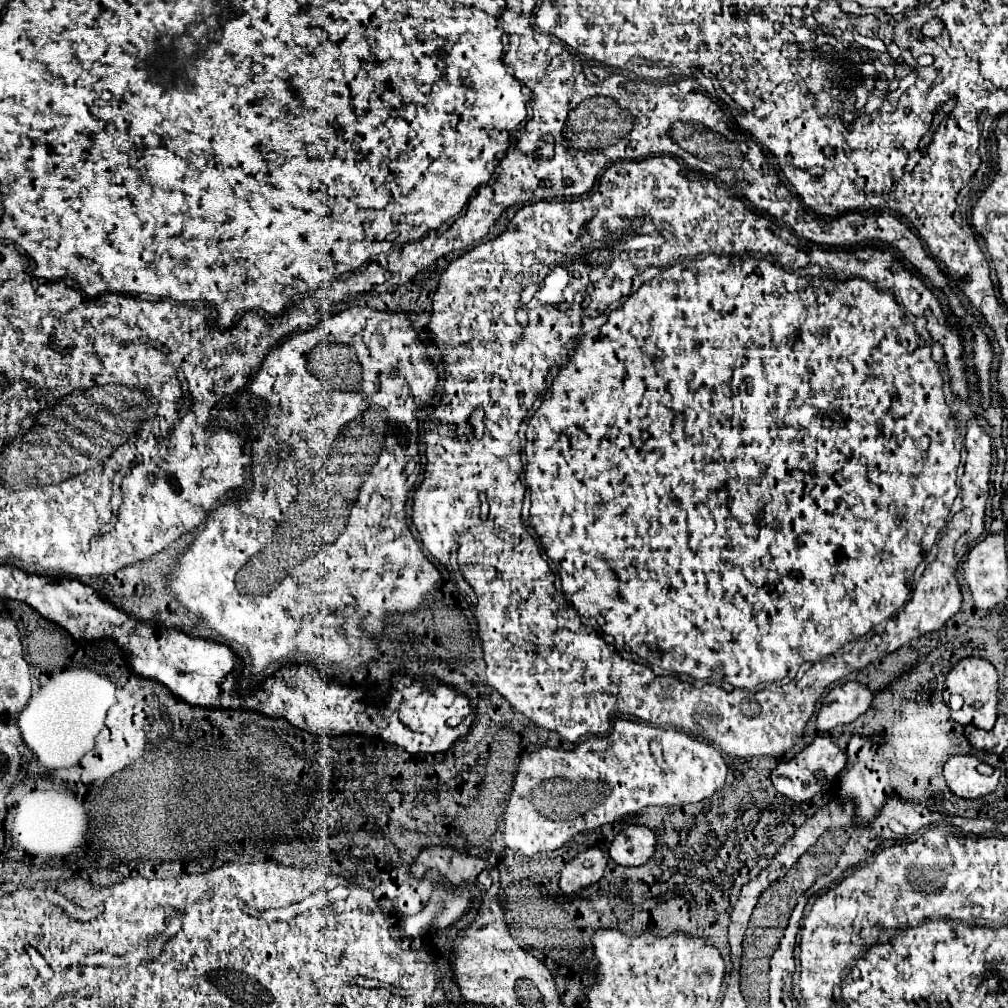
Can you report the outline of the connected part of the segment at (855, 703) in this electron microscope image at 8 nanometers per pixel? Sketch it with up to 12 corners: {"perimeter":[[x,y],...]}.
{"perimeter":[[858,681],[828,691],[816,715],[818,731],[848,725],[870,707]]}

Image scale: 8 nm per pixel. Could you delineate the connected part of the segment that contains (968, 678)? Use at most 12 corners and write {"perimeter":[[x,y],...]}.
{"perimeter":[[980,657],[958,661],[946,677],[944,701],[962,695],[952,713],[960,725],[992,729],[998,675]]}

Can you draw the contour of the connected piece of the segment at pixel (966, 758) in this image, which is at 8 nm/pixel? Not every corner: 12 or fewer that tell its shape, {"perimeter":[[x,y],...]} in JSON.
{"perimeter":[[956,755],[944,763],[950,791],[964,799],[992,793],[1000,771],[978,773],[974,755]]}

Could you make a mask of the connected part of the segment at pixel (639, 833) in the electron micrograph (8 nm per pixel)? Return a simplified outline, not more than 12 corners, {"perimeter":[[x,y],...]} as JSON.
{"perimeter":[[630,825],[610,843],[618,865],[642,865],[654,853],[654,833]]}

